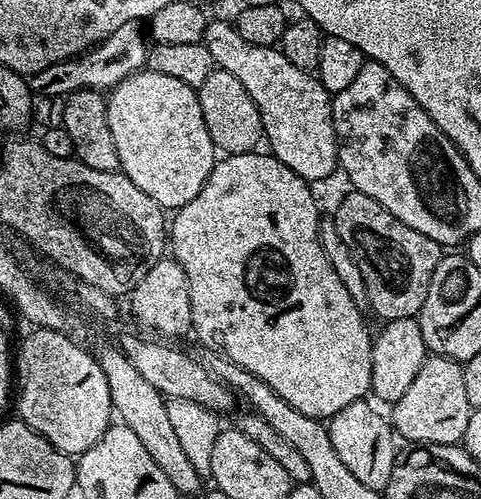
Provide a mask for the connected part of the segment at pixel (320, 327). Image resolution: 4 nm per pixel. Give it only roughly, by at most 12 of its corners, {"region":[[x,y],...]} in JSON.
{"region":[[223,155],[173,213],[192,332],[329,421],[372,332],[311,185]]}

